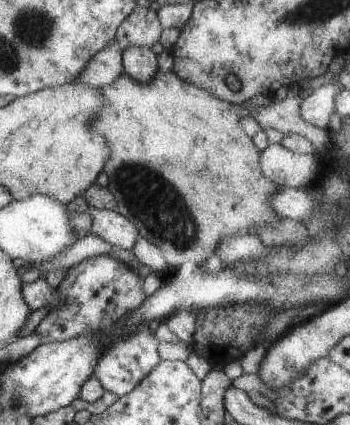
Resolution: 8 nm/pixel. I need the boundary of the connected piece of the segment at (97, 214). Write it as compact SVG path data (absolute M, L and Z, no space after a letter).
M113 210L89 211L92 226L89 234L120 249L133 250L138 240L137 228L123 214Z

